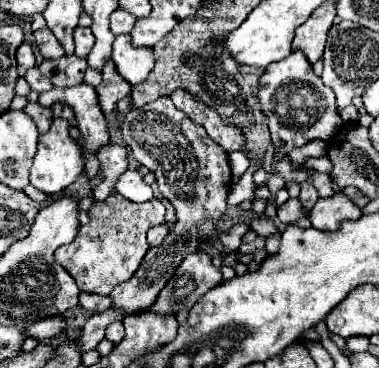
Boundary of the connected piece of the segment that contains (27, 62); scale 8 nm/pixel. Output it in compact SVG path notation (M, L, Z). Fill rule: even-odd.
M20 44L18 52L16 52L16 60L18 60L18 74L24 76L28 68L32 68L36 64L36 58L34 58L34 52L30 48L30 44Z

